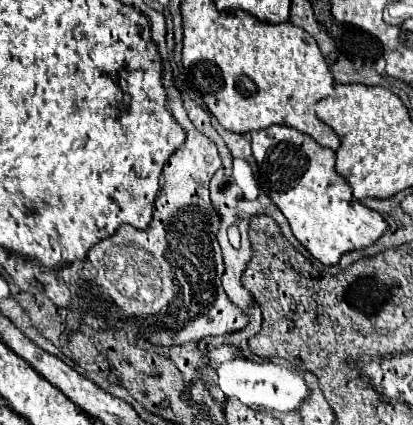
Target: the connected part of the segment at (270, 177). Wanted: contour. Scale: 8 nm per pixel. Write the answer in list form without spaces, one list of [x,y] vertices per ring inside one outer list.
[[[270,125],[268,129],[252,131],[252,155],[258,163],[258,185],[262,191],[274,201],[274,205],[284,213],[288,219],[294,237],[300,241],[300,245],[316,257],[322,265],[334,265],[338,263],[342,253],[362,249],[372,245],[388,227],[384,217],[380,217],[376,211],[362,205],[358,199],[352,197],[350,185],[336,173],[334,169],[334,151],[328,147],[318,145],[312,137],[286,127],[286,125]]]

